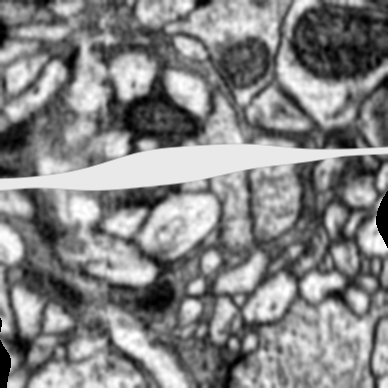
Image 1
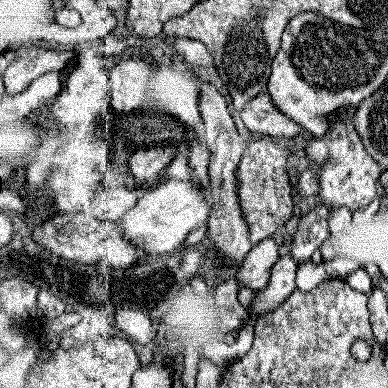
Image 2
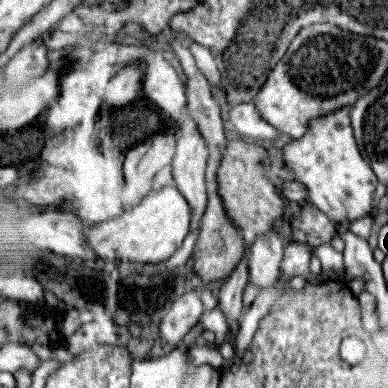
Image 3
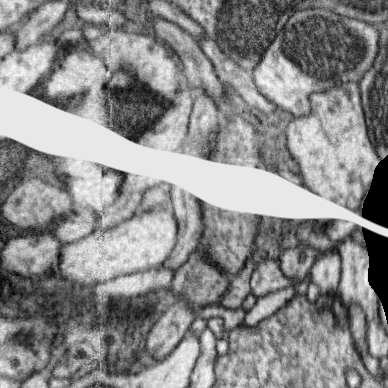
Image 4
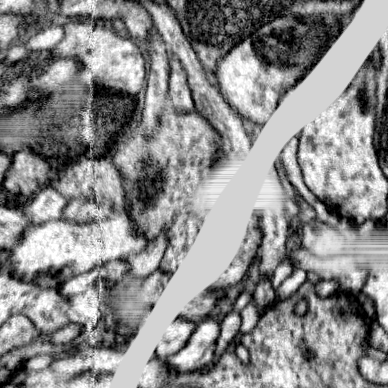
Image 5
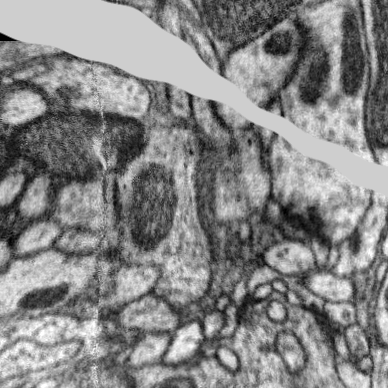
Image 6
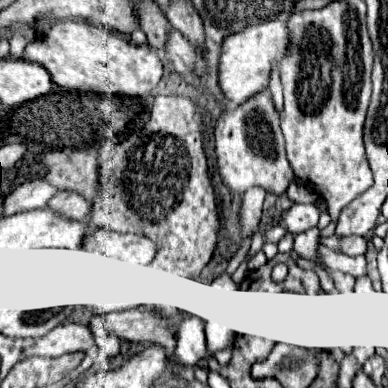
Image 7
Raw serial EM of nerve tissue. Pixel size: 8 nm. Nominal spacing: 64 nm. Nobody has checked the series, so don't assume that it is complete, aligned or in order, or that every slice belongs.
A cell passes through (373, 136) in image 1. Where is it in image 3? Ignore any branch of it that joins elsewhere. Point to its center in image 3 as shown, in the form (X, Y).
(379, 118)

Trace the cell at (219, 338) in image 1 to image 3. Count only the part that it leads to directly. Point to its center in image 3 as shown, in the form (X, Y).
(231, 293)

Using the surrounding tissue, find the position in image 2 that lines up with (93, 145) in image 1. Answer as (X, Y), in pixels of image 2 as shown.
(94, 154)

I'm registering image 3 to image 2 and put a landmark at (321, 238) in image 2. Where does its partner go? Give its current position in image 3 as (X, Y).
(325, 241)

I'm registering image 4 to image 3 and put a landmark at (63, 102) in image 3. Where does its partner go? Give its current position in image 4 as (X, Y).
(66, 79)

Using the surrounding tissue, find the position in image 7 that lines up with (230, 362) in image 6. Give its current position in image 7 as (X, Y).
(224, 387)

